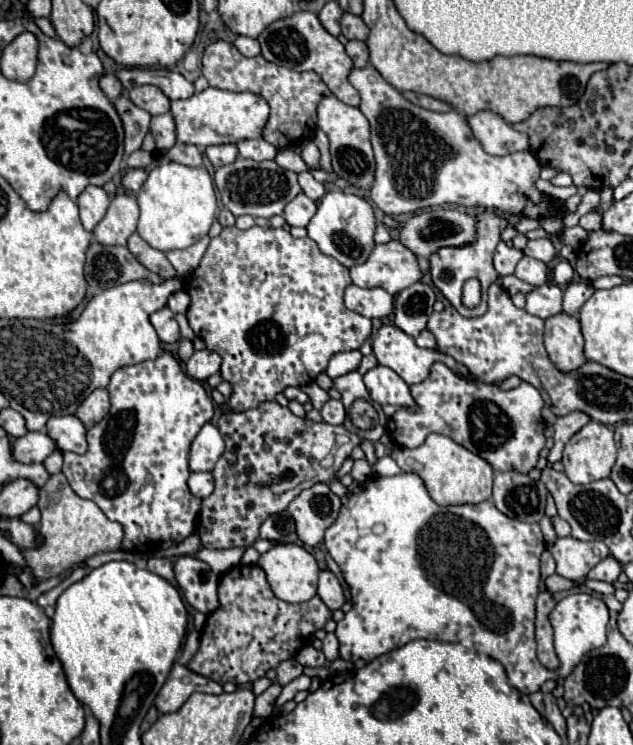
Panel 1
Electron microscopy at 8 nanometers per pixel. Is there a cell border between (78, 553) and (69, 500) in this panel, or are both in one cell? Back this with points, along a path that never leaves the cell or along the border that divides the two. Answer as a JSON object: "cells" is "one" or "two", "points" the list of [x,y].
{"cells":"one","points":[[73,549]]}

